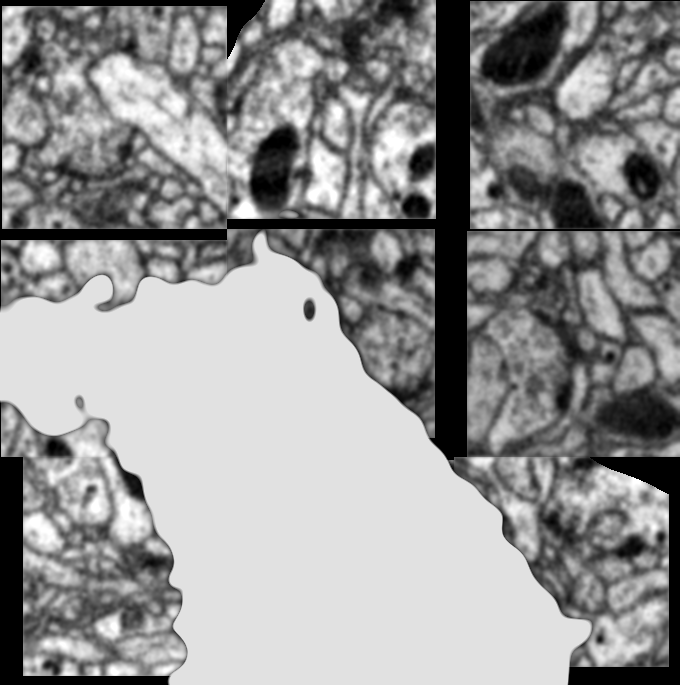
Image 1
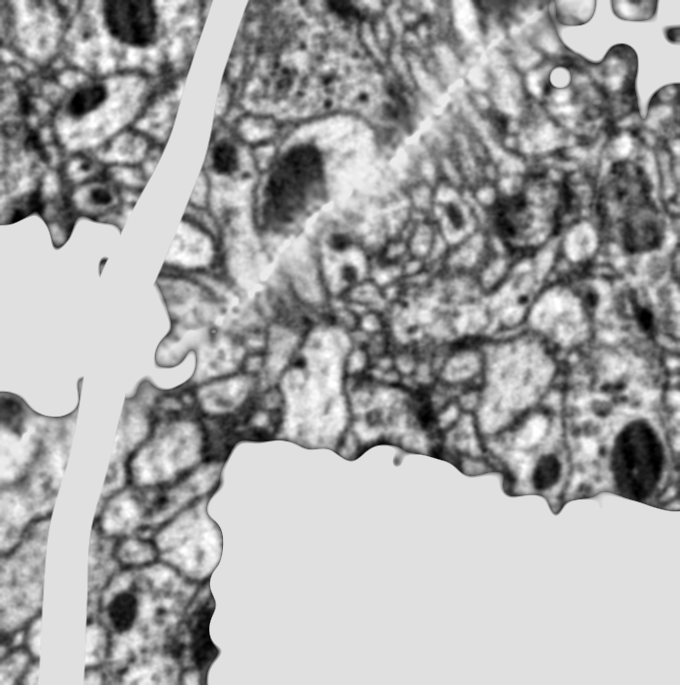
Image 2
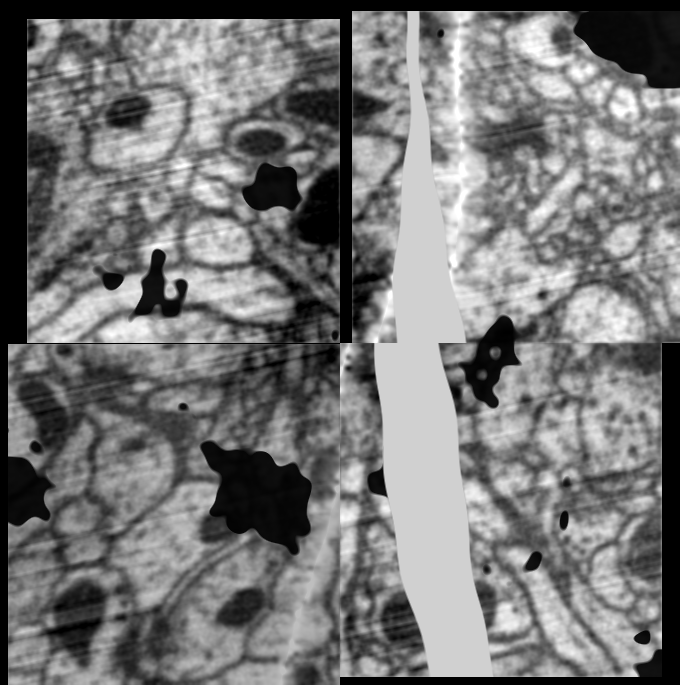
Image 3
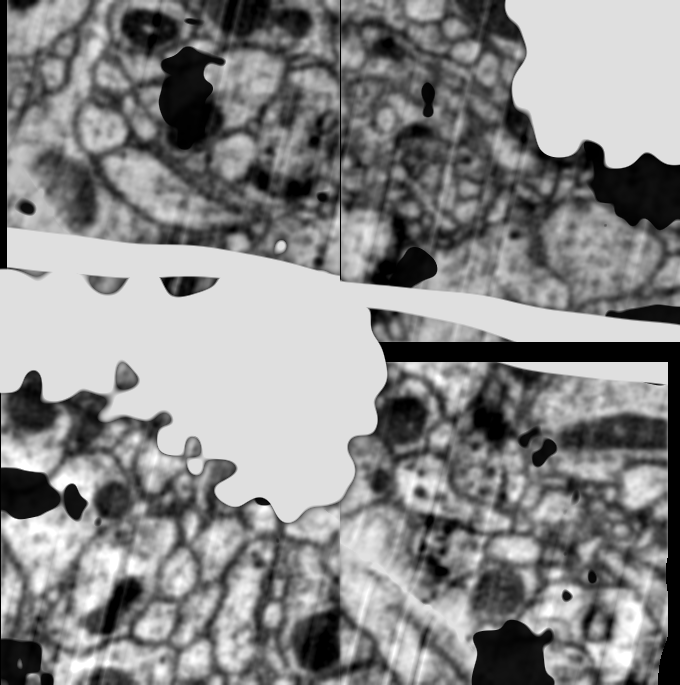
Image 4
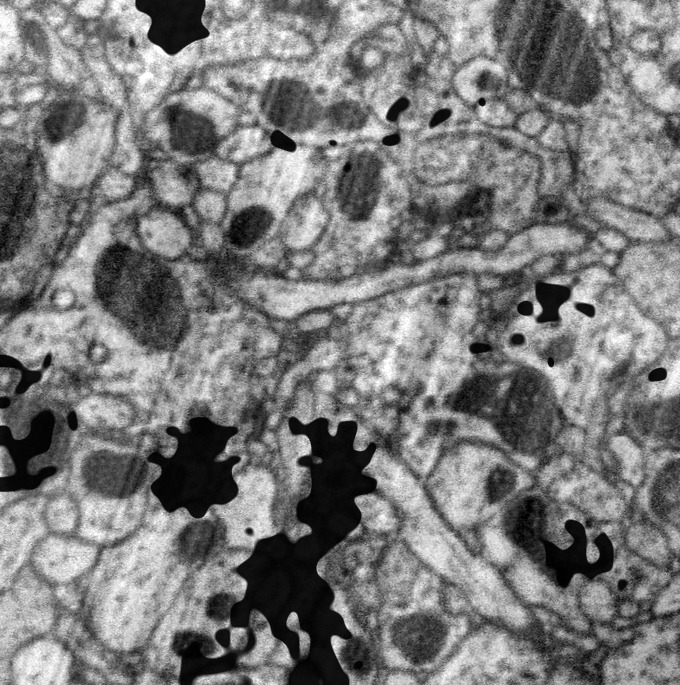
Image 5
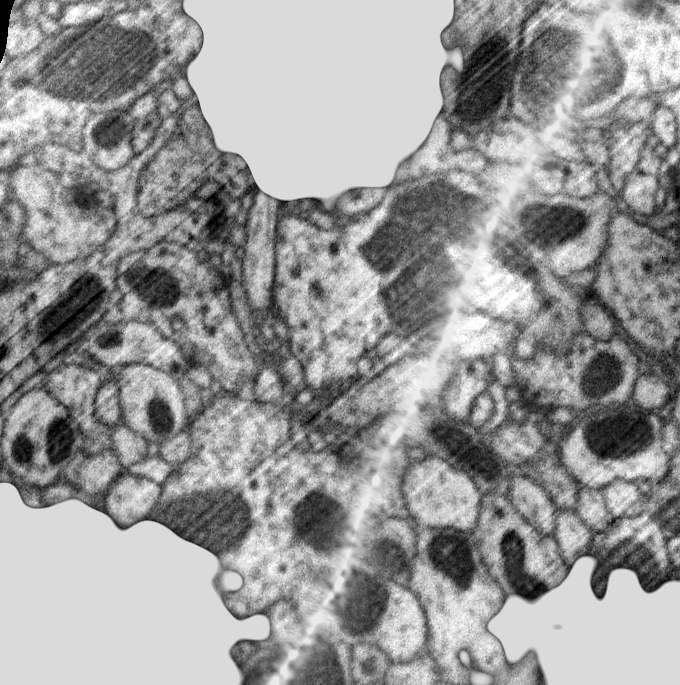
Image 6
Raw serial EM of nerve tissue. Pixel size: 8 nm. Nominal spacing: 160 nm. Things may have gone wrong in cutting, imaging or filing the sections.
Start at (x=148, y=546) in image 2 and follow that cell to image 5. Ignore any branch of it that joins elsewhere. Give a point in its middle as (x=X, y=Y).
(x=59, y=558)

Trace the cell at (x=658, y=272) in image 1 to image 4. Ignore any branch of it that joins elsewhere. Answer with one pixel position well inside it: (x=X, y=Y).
(x=181, y=572)

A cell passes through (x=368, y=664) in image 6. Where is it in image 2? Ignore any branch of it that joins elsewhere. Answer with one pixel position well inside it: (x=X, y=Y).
(x=135, y=508)

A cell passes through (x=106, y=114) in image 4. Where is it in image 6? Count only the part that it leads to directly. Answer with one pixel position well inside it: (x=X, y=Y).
(x=130, y=498)

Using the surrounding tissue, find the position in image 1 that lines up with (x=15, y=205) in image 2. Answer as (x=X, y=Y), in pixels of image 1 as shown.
(x=641, y=655)

